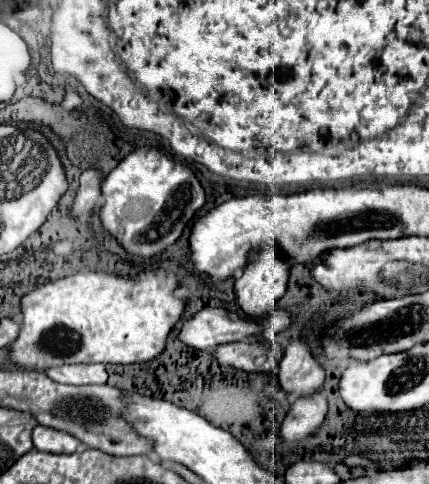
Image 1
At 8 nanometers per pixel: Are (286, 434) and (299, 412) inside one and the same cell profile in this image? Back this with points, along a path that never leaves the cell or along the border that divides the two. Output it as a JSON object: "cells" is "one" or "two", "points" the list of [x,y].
{"cells":"one","points":[[297,429],[309,416]]}

